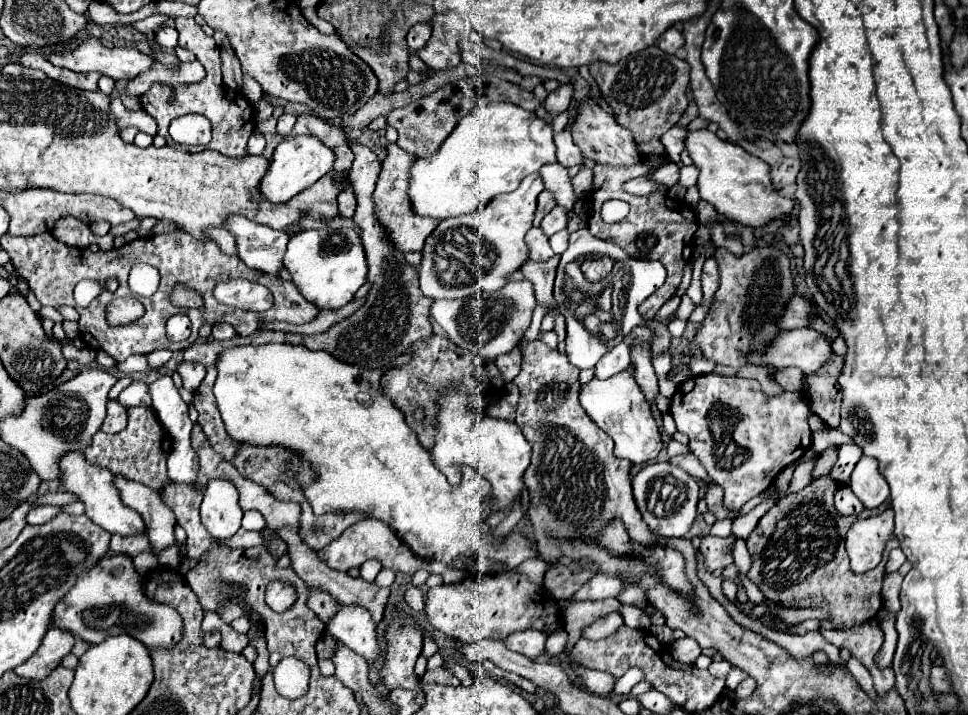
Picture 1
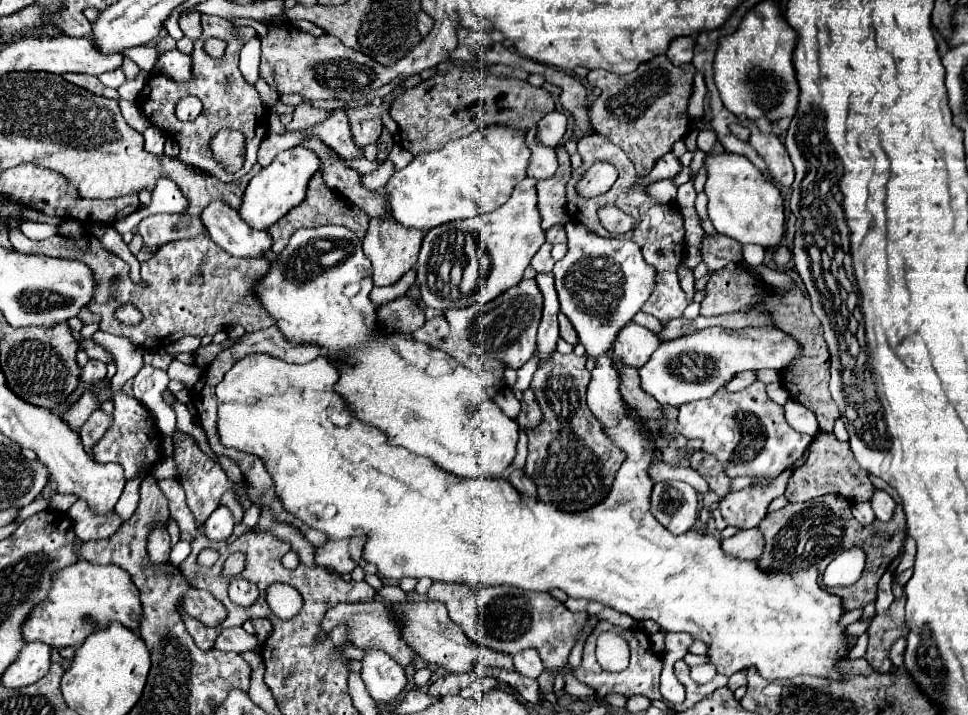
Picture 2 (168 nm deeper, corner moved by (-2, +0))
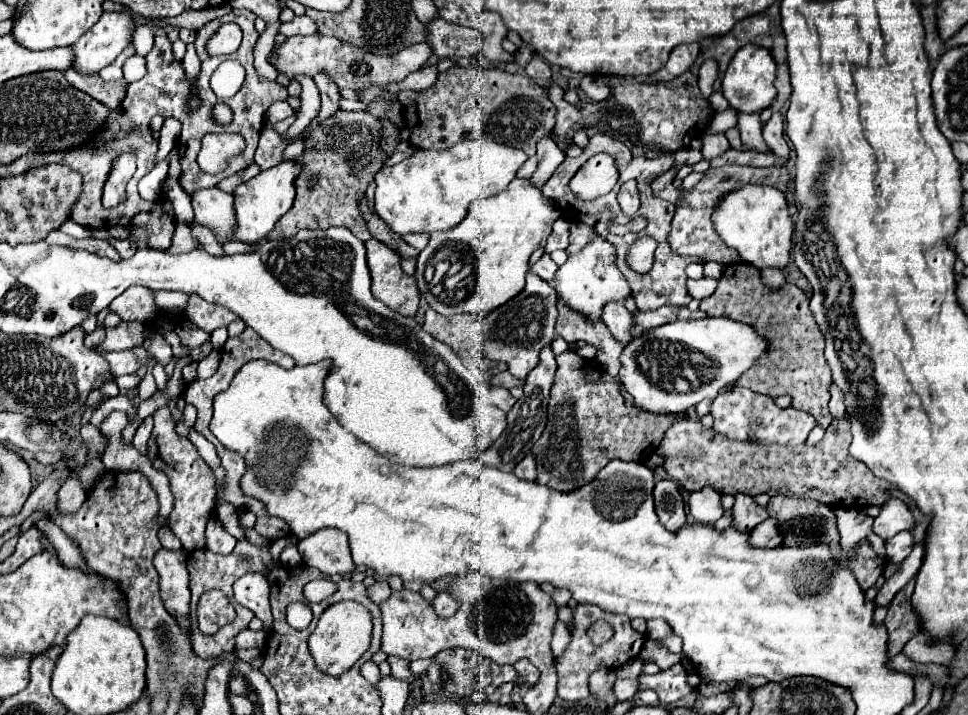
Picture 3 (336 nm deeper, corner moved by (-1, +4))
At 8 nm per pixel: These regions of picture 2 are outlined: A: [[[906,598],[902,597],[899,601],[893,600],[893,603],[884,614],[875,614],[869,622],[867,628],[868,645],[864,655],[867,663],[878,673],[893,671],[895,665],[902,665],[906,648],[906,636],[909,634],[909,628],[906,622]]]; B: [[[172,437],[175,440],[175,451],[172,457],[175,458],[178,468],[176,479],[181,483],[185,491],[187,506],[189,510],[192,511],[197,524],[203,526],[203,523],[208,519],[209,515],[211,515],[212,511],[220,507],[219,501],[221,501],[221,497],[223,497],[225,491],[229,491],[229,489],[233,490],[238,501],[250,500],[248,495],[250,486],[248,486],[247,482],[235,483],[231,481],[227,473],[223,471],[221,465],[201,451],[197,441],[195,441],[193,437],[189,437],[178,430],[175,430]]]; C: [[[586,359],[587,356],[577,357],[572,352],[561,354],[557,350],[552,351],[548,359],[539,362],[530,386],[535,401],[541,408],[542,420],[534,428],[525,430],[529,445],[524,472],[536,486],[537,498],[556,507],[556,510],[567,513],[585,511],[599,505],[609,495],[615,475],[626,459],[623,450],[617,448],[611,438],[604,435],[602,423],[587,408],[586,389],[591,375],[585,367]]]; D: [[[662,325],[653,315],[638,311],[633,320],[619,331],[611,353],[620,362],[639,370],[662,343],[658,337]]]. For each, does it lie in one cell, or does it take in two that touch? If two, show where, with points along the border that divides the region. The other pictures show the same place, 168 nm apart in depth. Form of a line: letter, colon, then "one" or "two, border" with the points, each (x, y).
A: two, border (905, 638), (898, 638), (889, 647), (888, 658), (894, 665)
B: one
C: one
D: two, border (631, 320), (651, 329), (657, 335)

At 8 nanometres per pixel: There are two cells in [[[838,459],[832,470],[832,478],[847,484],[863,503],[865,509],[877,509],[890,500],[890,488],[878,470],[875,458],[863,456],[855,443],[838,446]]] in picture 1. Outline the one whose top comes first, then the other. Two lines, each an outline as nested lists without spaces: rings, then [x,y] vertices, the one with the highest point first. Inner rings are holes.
[[[843,443],[838,446],[838,459],[832,470],[832,478],[840,483],[840,486],[847,484],[856,464],[863,456],[861,448],[855,443]]]
[[[862,457],[847,482],[865,509],[877,509],[890,500],[890,488],[878,470],[875,458]]]

